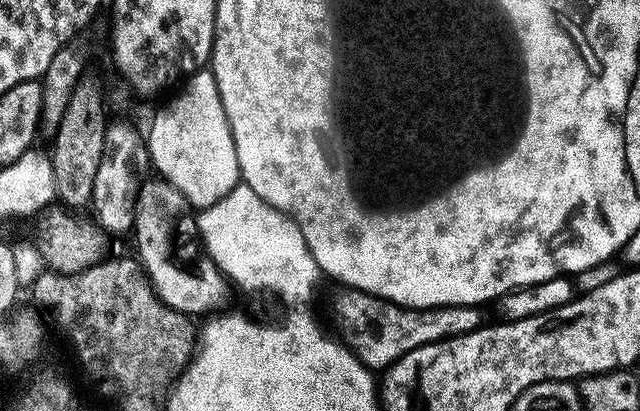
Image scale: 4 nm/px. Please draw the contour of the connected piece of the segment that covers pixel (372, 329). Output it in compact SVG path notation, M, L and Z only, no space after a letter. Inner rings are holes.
M357 288L341 290L333 304L333 312L337 315L336 331L340 339L370 370L388 369L400 356L419 346L474 332L483 324L482 309L471 304L446 308L404 308L402 304L384 300L370 292L361 292Z

